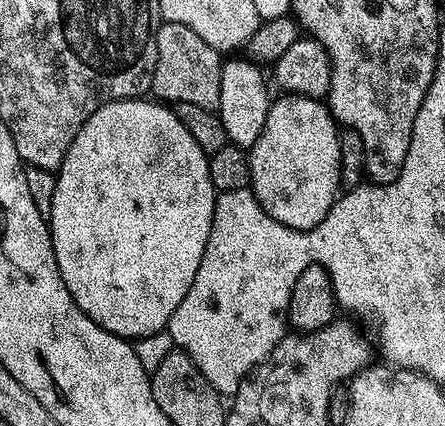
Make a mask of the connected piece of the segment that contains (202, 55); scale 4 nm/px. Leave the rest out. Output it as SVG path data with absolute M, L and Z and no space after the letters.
M167 22L161 23L156 31L156 65L152 79L151 95L157 101L175 106L180 103L209 108L220 107L222 90L222 56L212 48L190 26L178 26Z

